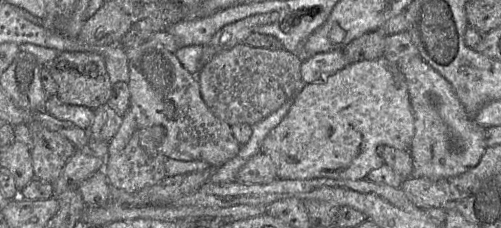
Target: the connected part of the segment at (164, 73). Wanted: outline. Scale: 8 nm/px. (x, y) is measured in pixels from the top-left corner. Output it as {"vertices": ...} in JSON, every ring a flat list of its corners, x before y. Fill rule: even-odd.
{"vertices":[[149,39,134,46,126,46,124,49,129,67,129,110,135,115,137,129,161,125,166,130,166,135,158,147,158,152,175,160,203,160,215,168,224,165,238,154,241,145,233,136,231,126,210,111,202,99,197,75,189,73,175,53,168,51,160,43]]}

